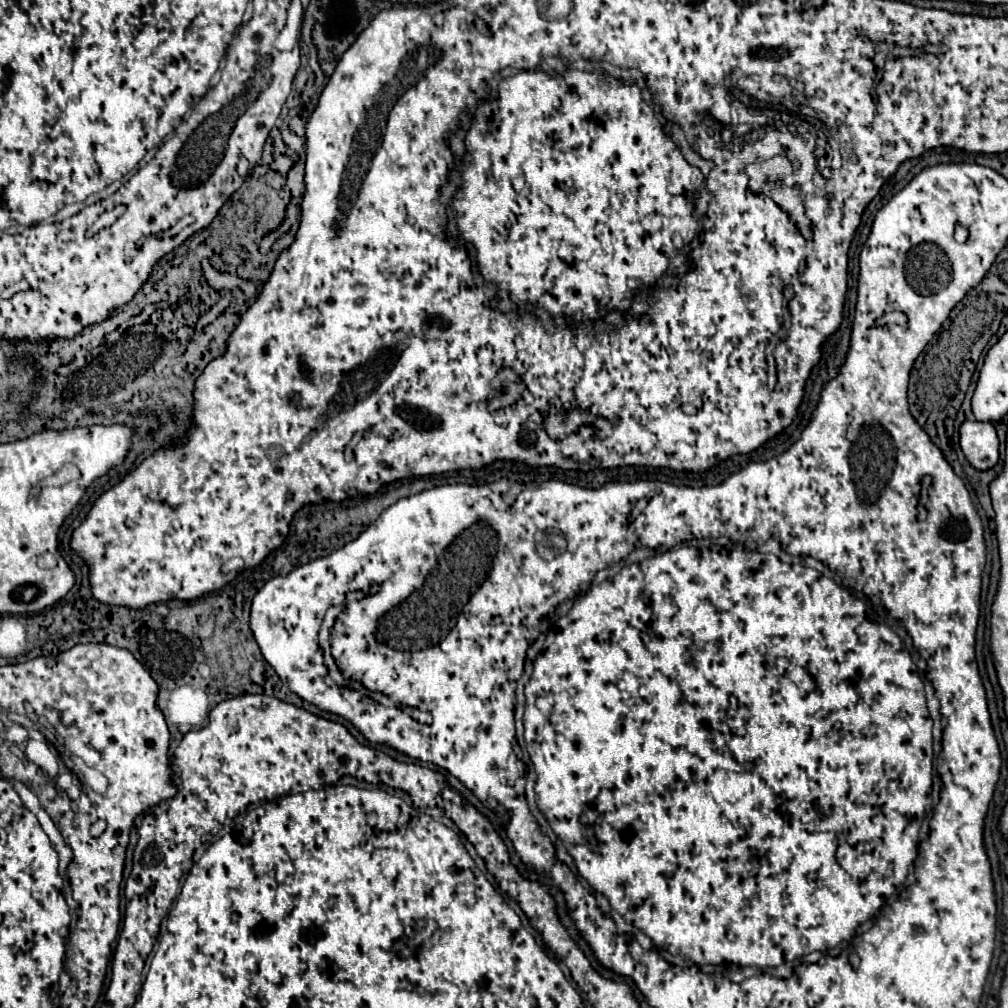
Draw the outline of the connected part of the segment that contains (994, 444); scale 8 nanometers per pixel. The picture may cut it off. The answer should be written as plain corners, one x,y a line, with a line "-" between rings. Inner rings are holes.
964,420
960,426
960,448
976,470
988,470
998,462
998,438
990,422

